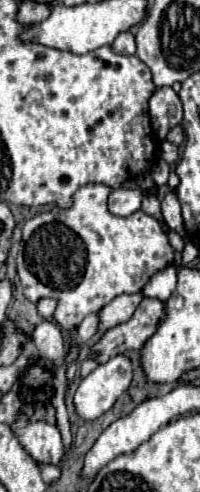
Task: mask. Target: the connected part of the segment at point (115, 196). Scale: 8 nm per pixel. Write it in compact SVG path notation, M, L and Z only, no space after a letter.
M118 187L110 193L108 199L108 209L114 215L120 217L128 217L134 211L140 209L140 201L142 201L142 193L138 189L128 189L128 187Z

